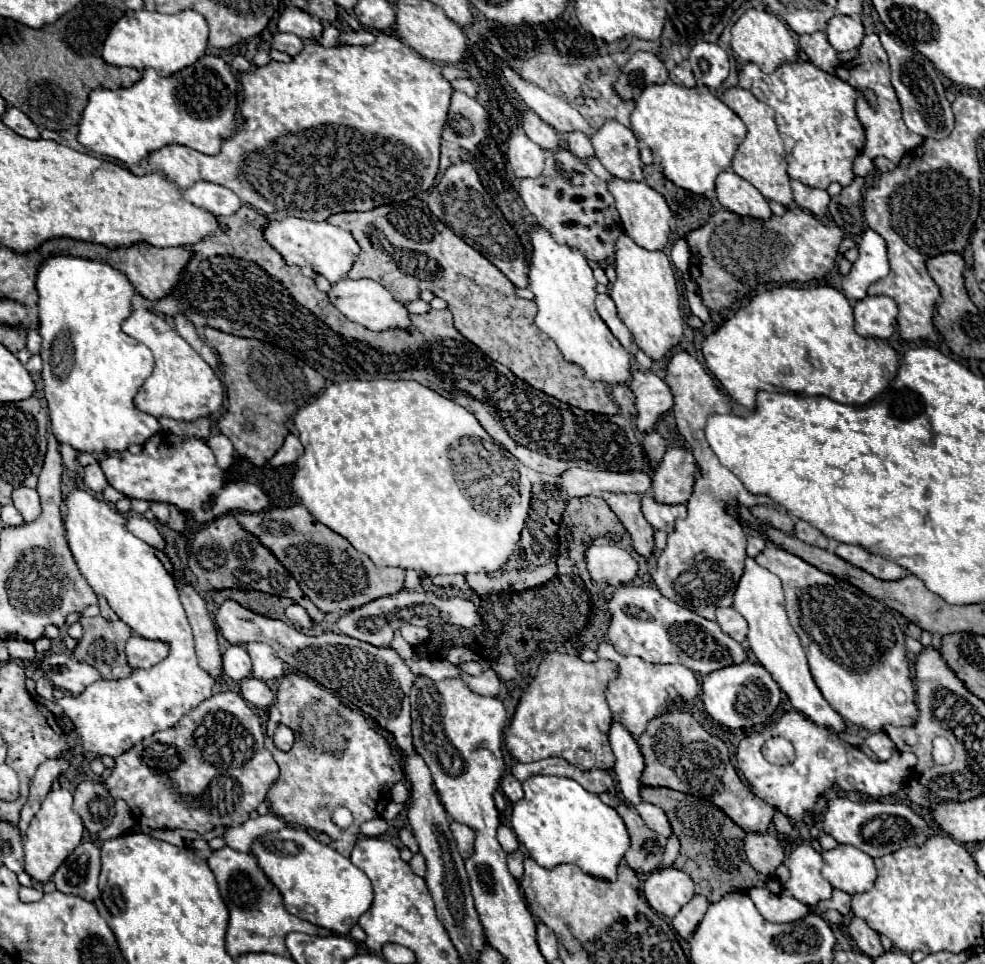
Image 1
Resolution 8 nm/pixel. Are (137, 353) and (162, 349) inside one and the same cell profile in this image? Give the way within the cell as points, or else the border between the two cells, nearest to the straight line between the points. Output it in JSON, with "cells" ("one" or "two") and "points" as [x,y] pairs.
{"cells":"two","points":[[131,315],[124,319],[122,323],[123,332],[148,346],[154,356],[153,373],[139,388],[138,393]]}

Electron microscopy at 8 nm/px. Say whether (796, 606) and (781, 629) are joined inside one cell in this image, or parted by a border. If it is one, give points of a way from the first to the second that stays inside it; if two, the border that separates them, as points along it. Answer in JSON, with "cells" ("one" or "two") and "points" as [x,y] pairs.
{"cells":"two","points":[[760,566],[767,568],[769,572],[776,574],[781,579],[786,600],[786,613],[791,626],[795,629],[799,640],[801,640],[812,675]]}

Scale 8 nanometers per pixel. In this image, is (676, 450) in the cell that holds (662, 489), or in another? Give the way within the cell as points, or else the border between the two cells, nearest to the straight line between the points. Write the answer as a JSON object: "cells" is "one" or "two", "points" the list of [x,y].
{"cells":"one","points":[[661,487]]}

